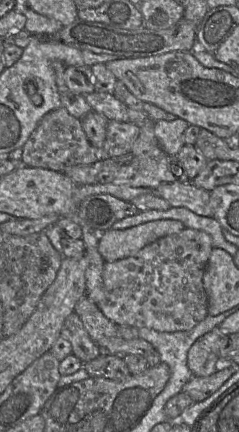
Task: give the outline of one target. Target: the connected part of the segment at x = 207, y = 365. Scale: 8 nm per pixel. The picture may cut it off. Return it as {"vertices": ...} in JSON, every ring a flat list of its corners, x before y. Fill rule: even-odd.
{"vertices":[[218,327,201,336,188,351,188,367,195,376,214,374,223,362,218,356,218,342,223,336]]}

